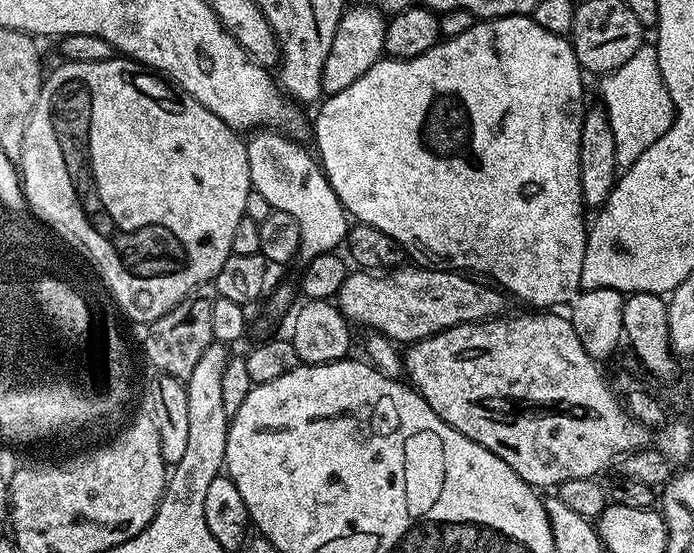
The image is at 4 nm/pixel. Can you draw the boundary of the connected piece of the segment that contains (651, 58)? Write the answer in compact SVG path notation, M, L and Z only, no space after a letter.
M641 43L630 59L622 62L616 72L607 73L603 80L604 85L600 88L604 95L602 107L608 113L610 130L614 132L616 163L626 170L631 164L638 162L638 158L642 158L647 148L654 146L654 142L658 142L658 138L662 138L666 130L672 128L674 109L666 90L666 82L660 73L655 43Z

